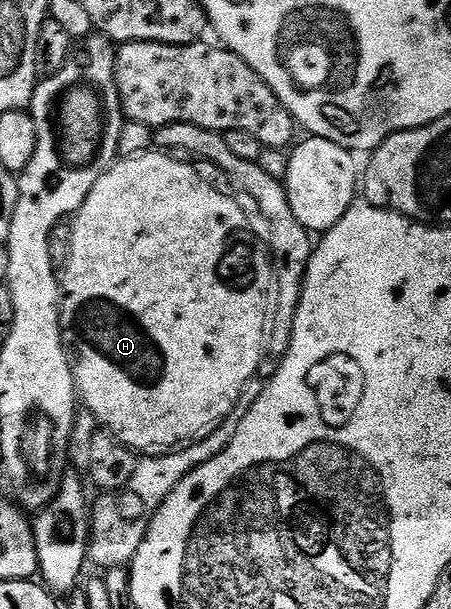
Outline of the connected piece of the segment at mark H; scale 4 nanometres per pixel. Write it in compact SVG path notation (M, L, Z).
M150 149L133 159L114 162L109 170L101 174L99 181L95 181L95 189L87 193L83 205L72 216L71 253L59 275L61 340L69 358L69 368L80 402L84 410L97 418L104 430L137 453L176 449L195 442L222 423L231 409L235 409L235 401L239 401L239 393L243 393L247 381L258 378L265 333L271 319L271 288L274 282L273 260L269 257L268 246L262 236L260 239L253 232L244 209L231 196L212 187L191 164L184 161L189 162L160 149Z

